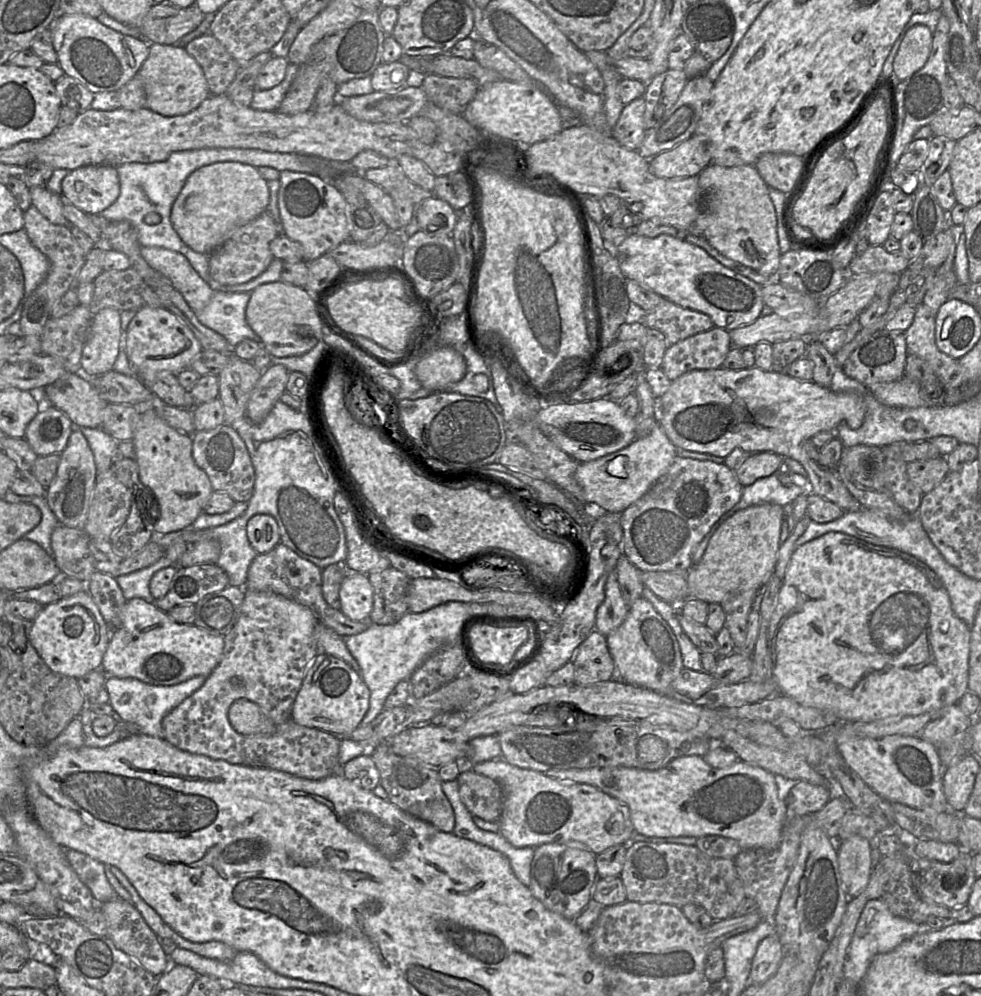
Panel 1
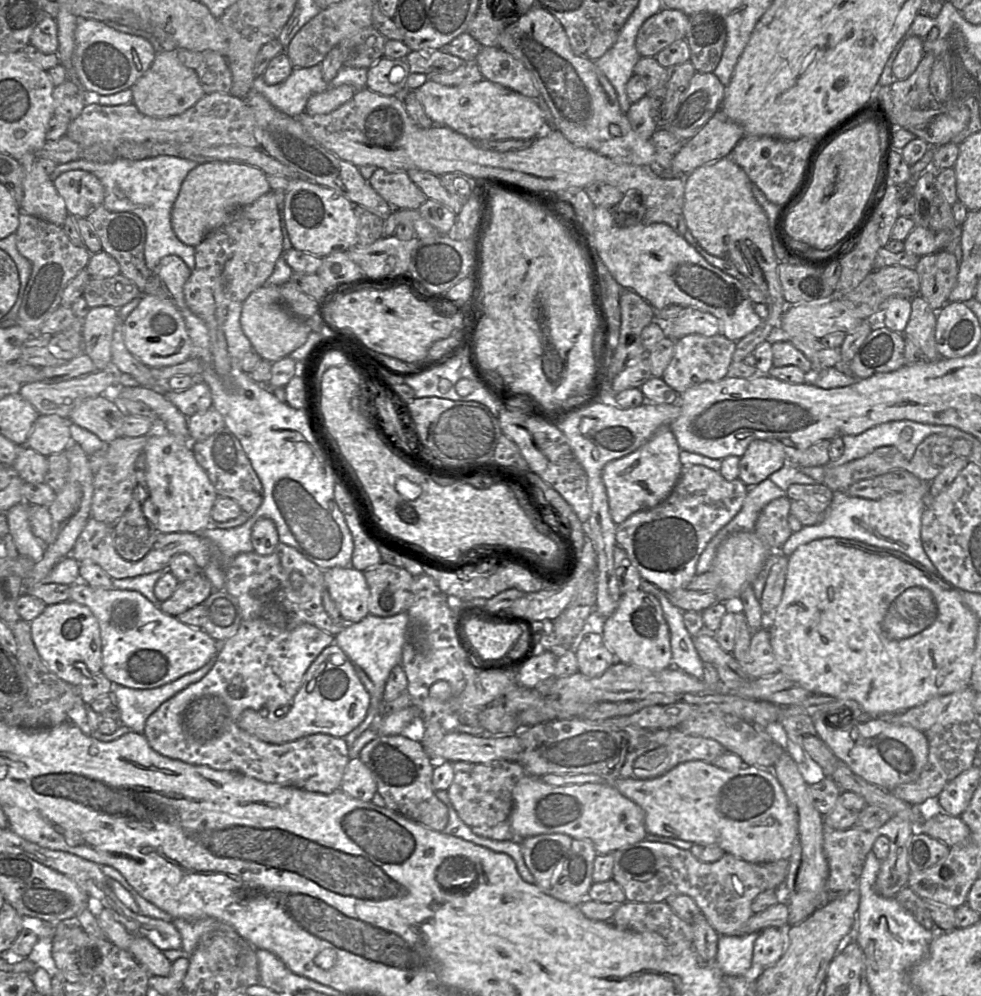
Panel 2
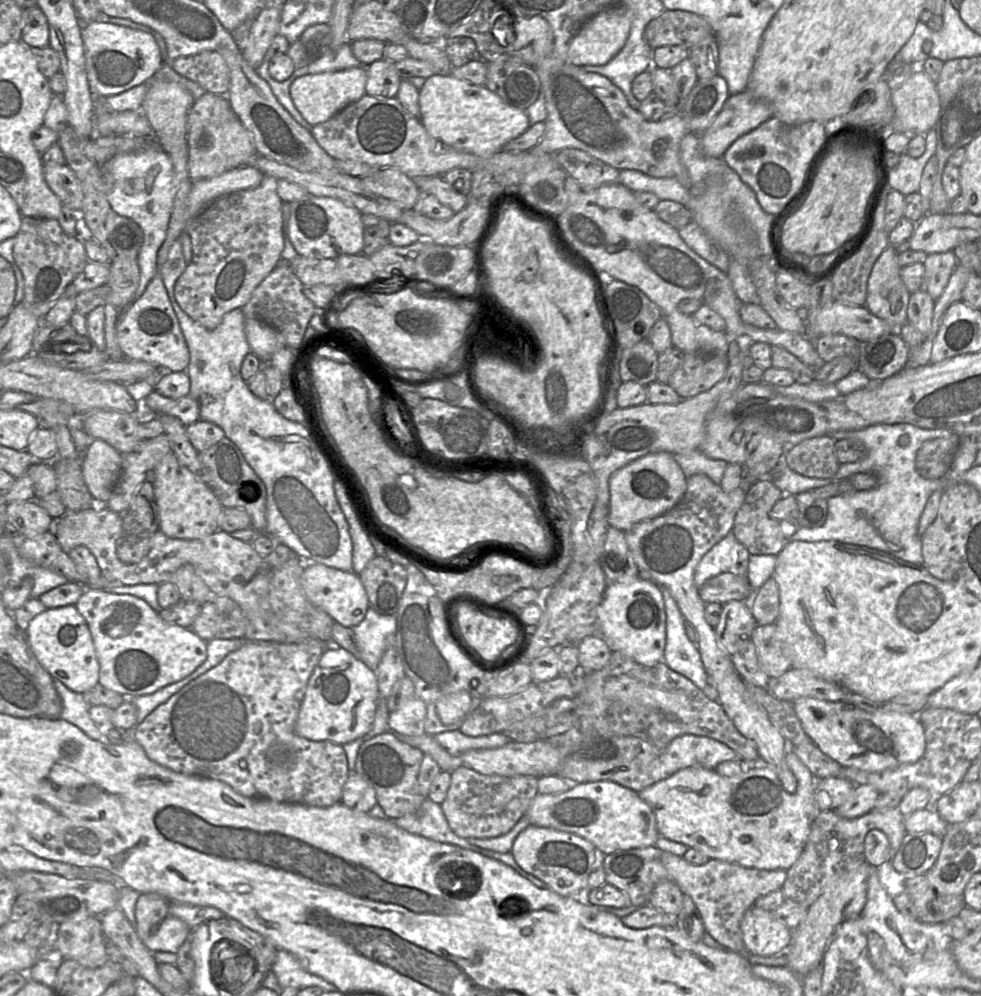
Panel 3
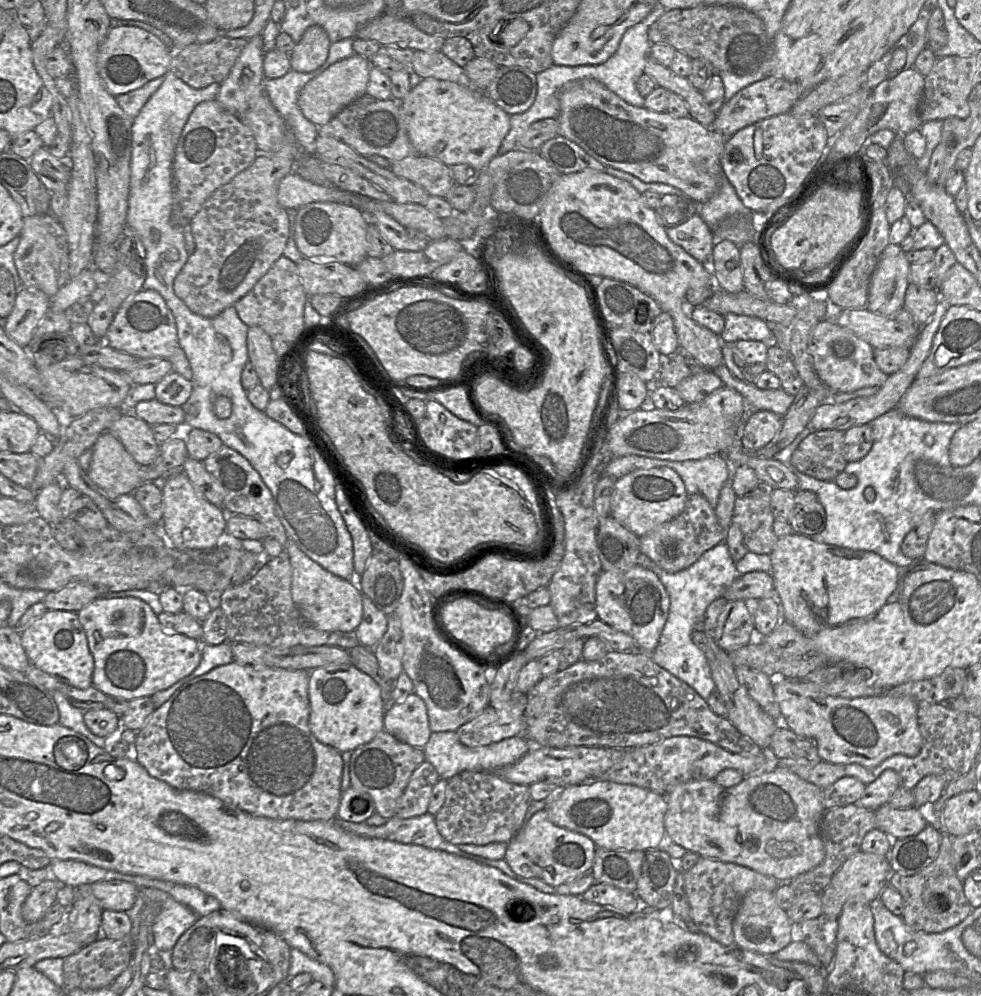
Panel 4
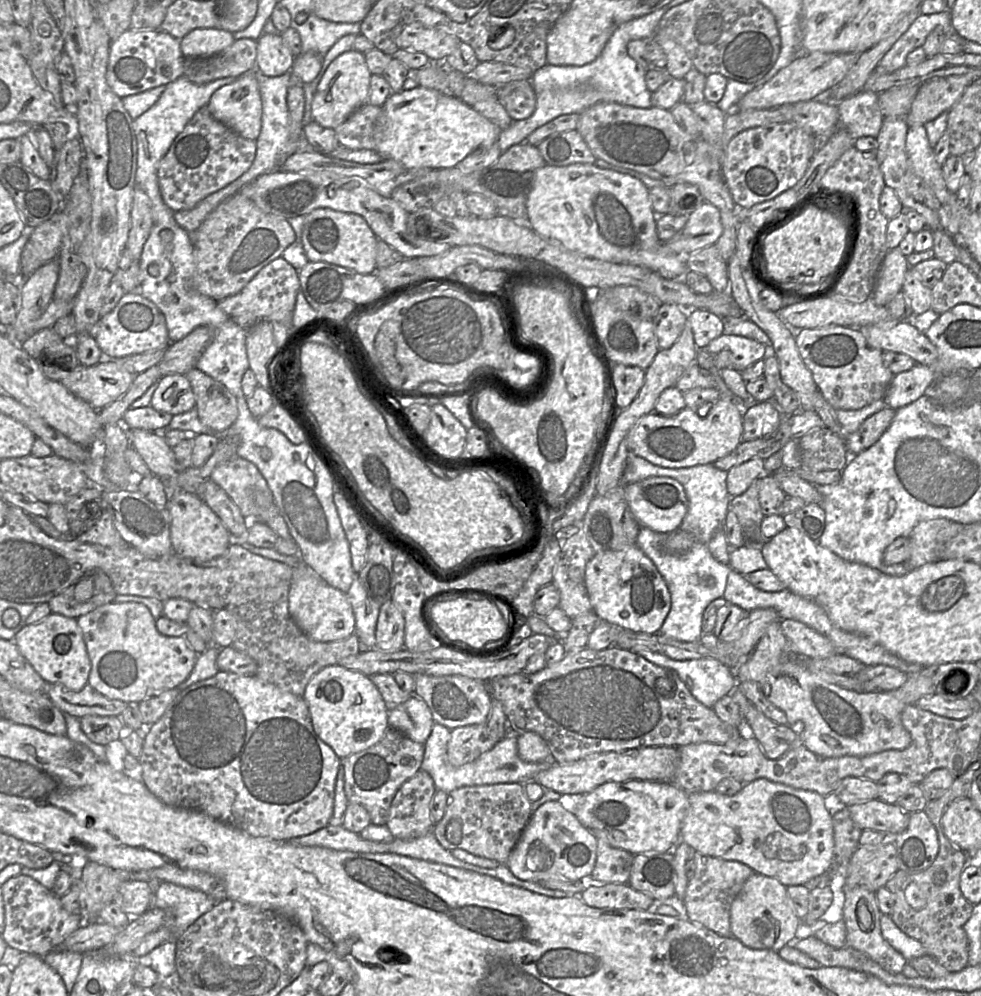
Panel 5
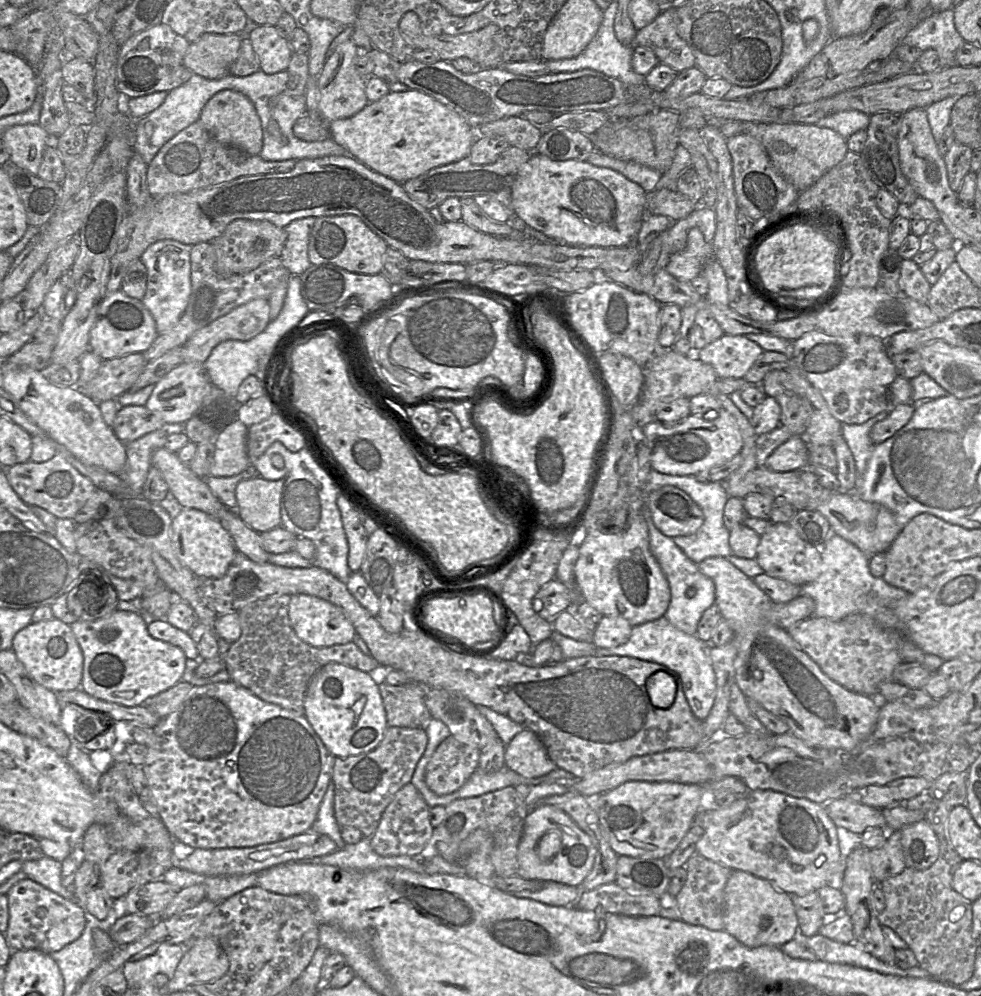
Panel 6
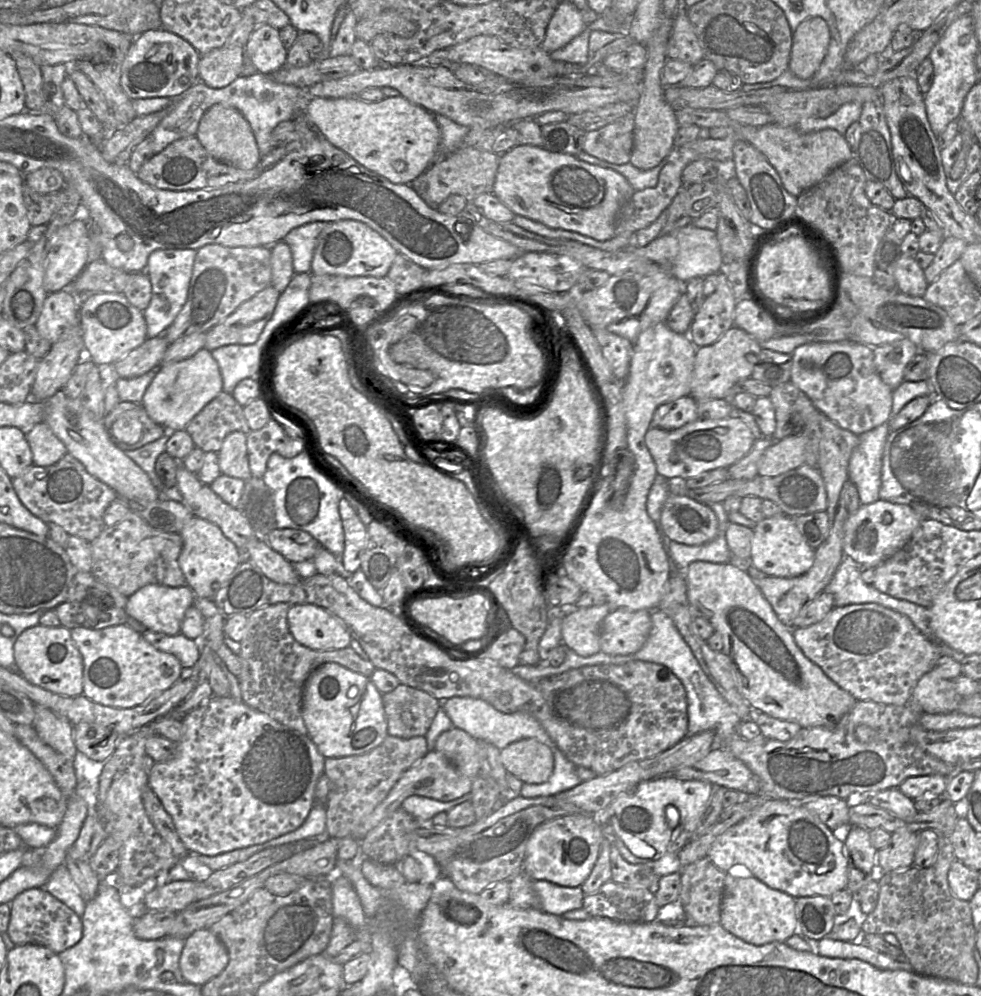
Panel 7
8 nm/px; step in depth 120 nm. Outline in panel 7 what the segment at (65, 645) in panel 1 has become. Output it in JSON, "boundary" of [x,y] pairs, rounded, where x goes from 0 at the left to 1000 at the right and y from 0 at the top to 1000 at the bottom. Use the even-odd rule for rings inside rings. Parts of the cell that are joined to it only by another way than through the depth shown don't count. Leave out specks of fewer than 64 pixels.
{"boundary":[[[41,627],[31,630],[18,639],[13,654],[15,673],[33,688],[62,699],[76,700],[85,697],[85,661],[69,631],[49,630]]]}

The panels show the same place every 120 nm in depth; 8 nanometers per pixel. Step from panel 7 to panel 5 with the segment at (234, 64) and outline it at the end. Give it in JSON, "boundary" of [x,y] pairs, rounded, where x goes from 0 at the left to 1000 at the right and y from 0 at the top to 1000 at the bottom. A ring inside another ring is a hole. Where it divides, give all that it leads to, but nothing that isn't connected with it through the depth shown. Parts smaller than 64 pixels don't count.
{"boundary":[[[200,28],[183,40],[188,58],[214,57],[234,47],[241,40],[238,33],[223,28]]]}

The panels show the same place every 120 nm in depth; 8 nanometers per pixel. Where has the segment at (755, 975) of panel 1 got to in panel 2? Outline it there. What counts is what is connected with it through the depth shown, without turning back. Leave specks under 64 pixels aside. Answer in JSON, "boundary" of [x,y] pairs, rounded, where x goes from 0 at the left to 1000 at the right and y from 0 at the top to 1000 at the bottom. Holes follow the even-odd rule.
{"boundary":[[[782,931],[773,937],[768,951],[768,968],[777,972],[790,968],[802,952],[800,934]]]}

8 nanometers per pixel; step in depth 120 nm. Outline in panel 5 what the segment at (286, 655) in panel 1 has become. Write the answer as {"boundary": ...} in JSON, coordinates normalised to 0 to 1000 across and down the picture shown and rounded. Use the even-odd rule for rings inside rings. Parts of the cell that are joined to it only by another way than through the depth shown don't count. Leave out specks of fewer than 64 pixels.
{"boundary":[[[222,674],[217,680],[202,684],[186,693],[166,719],[145,734],[145,739],[147,746],[141,761],[145,771],[145,785],[158,800],[172,809],[203,813],[259,840],[270,840],[283,844],[294,844],[311,839],[335,827],[339,816],[341,784],[348,762],[320,734],[310,700],[290,694],[266,683],[261,678],[252,679]]]}

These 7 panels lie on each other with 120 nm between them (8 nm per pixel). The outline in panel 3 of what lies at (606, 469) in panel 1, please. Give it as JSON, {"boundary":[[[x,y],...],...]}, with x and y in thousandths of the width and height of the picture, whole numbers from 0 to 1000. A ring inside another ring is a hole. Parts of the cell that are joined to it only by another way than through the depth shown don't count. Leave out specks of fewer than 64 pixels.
{"boundary":[[[681,454],[663,455],[642,464],[622,479],[621,527],[638,534],[654,523],[680,515],[695,502],[699,482],[695,471]]]}

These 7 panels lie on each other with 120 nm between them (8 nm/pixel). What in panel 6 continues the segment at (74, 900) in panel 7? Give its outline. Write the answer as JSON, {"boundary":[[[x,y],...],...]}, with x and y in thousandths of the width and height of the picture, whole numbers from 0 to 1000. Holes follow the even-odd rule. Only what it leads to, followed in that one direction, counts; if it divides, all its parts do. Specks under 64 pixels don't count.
{"boundary":[[[48,859],[39,863],[23,865],[22,872],[29,883],[54,895],[68,904],[75,904],[72,891],[64,890],[62,886],[63,866]]]}

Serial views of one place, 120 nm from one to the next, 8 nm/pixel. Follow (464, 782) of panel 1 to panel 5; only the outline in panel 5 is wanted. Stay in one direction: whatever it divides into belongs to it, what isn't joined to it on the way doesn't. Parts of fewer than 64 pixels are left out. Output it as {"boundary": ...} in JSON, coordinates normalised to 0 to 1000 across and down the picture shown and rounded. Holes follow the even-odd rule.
{"boundary":[[[532,786],[470,790],[457,797],[453,819],[443,826],[441,836],[458,854],[472,852],[513,868],[542,819],[541,808]]]}

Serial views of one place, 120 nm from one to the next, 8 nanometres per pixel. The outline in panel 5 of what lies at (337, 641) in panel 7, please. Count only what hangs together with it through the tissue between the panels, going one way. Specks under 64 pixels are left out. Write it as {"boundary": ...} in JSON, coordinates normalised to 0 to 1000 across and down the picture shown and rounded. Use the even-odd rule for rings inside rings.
{"boundary":[[[306,562],[298,569],[300,571],[294,598],[295,615],[307,634],[324,645],[350,643],[362,636],[362,618],[353,596],[336,588],[310,563]]]}

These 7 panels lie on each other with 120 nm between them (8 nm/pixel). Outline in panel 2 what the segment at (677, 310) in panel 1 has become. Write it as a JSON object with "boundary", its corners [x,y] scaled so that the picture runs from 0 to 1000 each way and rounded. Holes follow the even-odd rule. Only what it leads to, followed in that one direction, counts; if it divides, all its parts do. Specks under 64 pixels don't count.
{"boundary":[[[698,308],[689,319],[673,324],[678,338],[688,342],[702,335],[717,337],[734,335],[733,321],[726,315],[707,308]]]}

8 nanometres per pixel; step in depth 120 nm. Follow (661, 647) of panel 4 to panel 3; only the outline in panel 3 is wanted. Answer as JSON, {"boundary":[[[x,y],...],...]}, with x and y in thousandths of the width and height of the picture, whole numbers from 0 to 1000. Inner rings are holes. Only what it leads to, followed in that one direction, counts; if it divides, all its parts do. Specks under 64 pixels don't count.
{"boundary":[[[744,534],[716,559],[707,574],[707,585],[712,591],[724,580],[744,574],[745,552],[751,545],[751,540]],[[651,572],[650,579],[668,586],[676,597],[679,613],[679,647],[675,664],[716,693],[722,678],[709,647],[699,637],[699,623],[689,603],[682,592],[660,573]]]}

